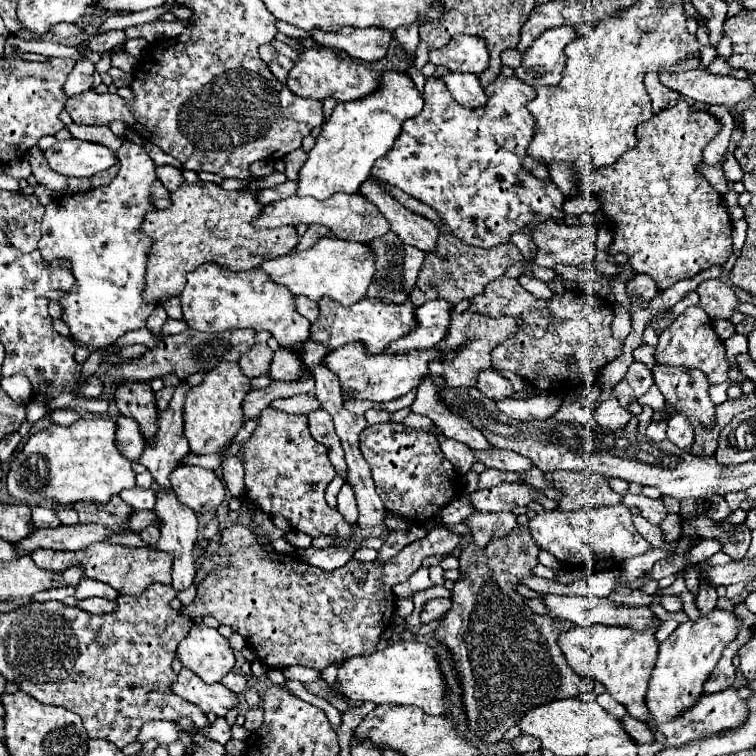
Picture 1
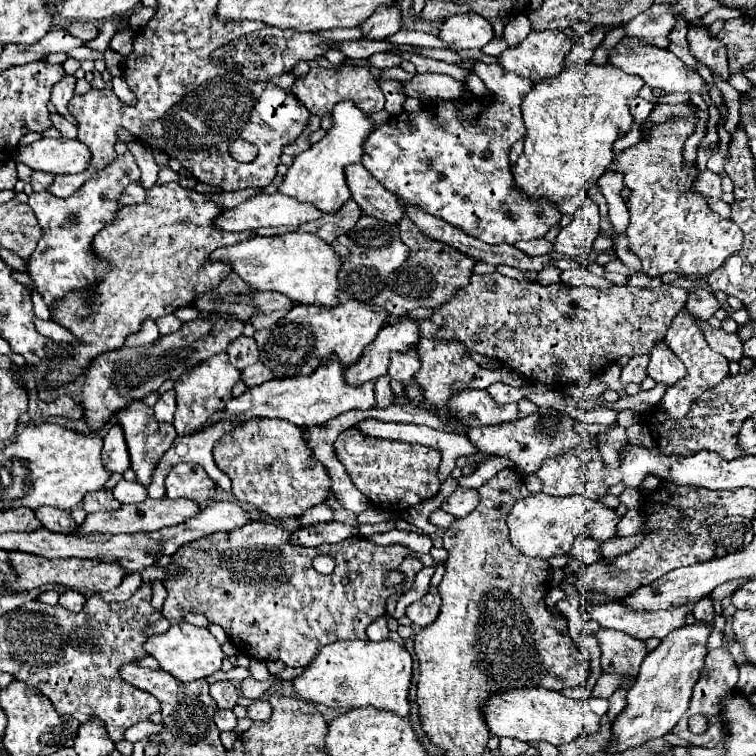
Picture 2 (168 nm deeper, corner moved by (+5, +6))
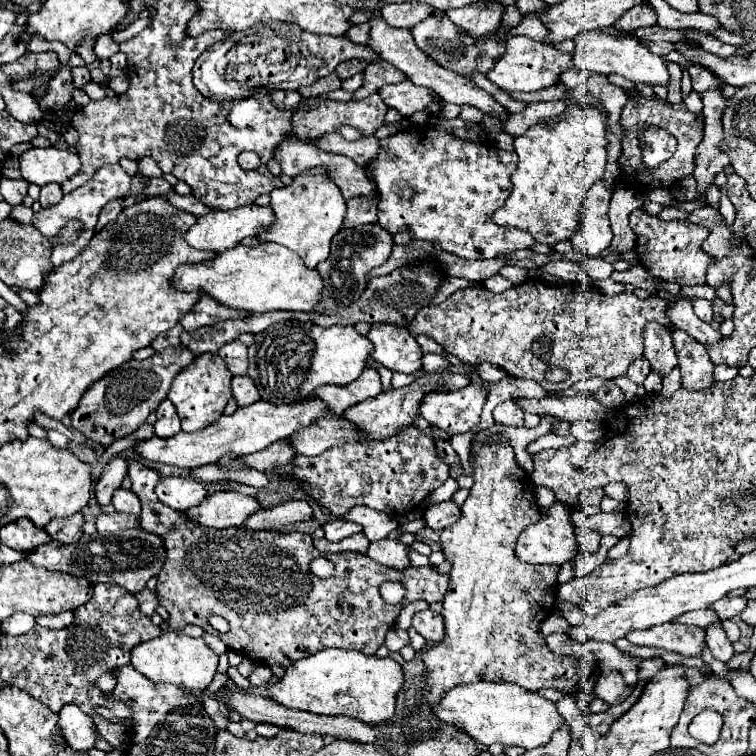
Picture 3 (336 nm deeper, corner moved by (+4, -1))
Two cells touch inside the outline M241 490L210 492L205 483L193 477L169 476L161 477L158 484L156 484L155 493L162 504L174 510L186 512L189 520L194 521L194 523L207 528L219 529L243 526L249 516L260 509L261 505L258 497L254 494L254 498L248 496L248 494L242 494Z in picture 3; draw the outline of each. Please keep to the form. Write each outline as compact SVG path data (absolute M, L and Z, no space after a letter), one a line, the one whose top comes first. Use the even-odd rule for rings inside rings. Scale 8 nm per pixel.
M169 476L161 477L156 484L155 493L162 504L186 512L206 499L210 491L205 483L193 477Z
M241 490L210 492L200 504L186 511L189 520L207 528L243 526L261 505L256 495L253 494L252 498L248 494L242 494Z

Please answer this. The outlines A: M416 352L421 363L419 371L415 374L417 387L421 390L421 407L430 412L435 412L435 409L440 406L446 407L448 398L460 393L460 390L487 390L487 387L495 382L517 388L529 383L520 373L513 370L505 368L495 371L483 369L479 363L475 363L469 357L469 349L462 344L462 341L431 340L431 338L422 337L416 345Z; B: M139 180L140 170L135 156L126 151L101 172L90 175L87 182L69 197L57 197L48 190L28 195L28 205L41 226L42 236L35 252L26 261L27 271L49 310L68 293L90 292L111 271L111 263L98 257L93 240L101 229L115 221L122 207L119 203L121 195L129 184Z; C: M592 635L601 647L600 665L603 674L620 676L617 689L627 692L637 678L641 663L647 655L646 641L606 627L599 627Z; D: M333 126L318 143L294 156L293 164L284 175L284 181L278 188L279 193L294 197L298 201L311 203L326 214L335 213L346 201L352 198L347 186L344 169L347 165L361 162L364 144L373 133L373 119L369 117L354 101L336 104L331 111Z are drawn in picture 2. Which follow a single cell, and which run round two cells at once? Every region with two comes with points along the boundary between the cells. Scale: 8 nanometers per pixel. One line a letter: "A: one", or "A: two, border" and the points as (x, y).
A: one
B: one
C: one
D: one

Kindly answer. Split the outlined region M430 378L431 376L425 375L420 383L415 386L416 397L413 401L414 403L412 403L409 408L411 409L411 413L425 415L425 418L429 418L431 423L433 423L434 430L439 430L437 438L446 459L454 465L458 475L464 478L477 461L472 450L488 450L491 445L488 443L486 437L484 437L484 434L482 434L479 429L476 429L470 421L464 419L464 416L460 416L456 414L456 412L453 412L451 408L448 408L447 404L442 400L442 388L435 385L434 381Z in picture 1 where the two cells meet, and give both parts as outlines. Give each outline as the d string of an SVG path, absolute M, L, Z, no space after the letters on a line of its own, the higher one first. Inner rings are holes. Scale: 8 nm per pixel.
M425 375L416 387L416 397L412 403L411 413L425 415L433 423L439 435L464 443L471 450L488 450L490 443L479 429L448 408L442 400L442 388L434 384L431 376Z
M438 435L437 438L446 459L454 465L458 475L464 478L468 474L468 471L471 470L470 468L472 468L477 461L471 448L464 445L464 443L449 439L449 437Z

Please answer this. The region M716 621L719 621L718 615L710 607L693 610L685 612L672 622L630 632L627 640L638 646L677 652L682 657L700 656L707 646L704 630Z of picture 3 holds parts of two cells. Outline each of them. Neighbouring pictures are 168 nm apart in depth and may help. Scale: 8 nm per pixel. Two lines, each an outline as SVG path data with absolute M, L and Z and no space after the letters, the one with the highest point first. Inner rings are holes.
M710 607L700 610L693 610L685 612L682 616L678 616L674 622L679 624L687 624L692 626L699 626L699 628L705 628L713 625L714 622L719 621L718 615L711 610Z
M674 621L652 626L647 630L630 632L627 640L638 646L652 646L677 652L682 657L700 656L707 646L703 628Z

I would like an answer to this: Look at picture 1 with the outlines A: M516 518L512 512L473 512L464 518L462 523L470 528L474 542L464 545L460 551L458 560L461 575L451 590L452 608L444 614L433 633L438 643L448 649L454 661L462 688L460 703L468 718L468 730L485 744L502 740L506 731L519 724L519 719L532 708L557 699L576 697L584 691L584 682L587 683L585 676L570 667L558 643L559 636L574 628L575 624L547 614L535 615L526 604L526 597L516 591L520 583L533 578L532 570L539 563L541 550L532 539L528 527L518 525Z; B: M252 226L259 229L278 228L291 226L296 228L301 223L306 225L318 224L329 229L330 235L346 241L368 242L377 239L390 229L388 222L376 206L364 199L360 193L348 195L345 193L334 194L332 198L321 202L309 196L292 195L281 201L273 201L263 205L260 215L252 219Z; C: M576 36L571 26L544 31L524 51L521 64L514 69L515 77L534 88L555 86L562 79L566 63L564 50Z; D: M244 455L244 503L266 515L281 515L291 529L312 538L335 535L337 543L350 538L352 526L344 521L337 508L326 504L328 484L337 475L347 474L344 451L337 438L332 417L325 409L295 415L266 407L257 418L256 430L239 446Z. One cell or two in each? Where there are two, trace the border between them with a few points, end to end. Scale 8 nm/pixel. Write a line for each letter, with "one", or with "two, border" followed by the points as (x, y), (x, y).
A: two, border (517, 526), (514, 526), (505, 534), (495, 535), (484, 546), (477, 546), (473, 543)
B: one
C: one
D: two, border (307, 415), (307, 424), (311, 436), (325, 448), (327, 457), (337, 473)

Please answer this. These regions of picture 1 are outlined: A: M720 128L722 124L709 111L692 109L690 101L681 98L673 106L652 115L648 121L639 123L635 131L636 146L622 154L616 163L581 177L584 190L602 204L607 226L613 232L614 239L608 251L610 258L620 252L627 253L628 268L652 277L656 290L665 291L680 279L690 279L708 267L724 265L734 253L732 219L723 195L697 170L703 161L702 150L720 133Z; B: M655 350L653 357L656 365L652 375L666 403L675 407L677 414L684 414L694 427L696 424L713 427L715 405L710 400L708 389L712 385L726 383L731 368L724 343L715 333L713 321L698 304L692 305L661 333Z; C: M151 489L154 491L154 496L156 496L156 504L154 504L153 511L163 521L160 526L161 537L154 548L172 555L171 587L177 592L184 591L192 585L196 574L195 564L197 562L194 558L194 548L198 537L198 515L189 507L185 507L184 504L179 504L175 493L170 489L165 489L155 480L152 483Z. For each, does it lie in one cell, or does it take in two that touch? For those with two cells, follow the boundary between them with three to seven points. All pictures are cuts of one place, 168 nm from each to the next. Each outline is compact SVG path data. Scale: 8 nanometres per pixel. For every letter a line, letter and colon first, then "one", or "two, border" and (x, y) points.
A: one
B: two, border (656, 364), (671, 363), (696, 368), (705, 375), (711, 385)
C: one

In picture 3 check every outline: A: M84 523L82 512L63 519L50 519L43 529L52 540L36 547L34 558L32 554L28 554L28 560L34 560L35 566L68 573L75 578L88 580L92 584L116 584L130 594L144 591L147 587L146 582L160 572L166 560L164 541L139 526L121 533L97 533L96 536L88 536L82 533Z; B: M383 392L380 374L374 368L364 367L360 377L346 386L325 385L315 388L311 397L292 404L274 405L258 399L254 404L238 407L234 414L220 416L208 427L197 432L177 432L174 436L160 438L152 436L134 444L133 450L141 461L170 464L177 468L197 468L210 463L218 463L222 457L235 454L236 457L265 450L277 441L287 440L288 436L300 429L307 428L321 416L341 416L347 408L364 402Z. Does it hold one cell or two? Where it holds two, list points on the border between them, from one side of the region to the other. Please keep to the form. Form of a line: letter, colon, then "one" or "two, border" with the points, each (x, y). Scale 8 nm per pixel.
A: two, border (83, 534), (70, 543), (62, 543), (58, 539), (52, 539)
B: two, border (311, 397), (319, 398), (326, 405), (330, 414)

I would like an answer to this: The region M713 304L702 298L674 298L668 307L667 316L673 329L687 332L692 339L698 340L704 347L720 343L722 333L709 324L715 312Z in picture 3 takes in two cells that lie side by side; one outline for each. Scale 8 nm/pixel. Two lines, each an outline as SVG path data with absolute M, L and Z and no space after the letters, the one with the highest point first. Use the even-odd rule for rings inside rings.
M681 296L674 298L668 307L667 316L673 329L687 332L692 339L698 340L704 347L720 343L722 333L696 316L689 298Z
M695 297L691 299L691 304L696 316L698 316L700 320L709 323L716 317L716 314L712 309L713 304L708 302L708 300Z

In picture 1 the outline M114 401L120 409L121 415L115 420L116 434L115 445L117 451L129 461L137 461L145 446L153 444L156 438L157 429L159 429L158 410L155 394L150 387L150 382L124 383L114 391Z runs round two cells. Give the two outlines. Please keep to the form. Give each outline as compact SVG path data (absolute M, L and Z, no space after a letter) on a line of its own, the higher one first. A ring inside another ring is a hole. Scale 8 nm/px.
M150 382L124 383L115 389L114 397L120 413L138 423L147 446L153 444L159 429L159 408Z
M122 414L115 420L116 434L115 445L117 451L129 461L137 461L142 452L144 452L144 437L140 433L140 426L135 423L134 419L124 417Z

